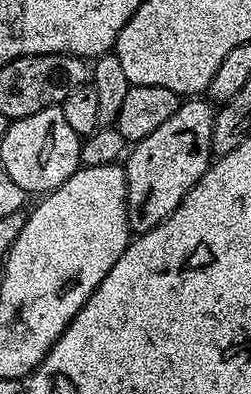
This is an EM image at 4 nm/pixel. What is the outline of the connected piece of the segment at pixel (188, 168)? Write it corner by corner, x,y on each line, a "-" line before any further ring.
201,96
190,97
182,101
175,116
170,116
151,136
139,140
128,151
123,165
127,176
129,228
134,235
146,234
169,218
171,212
179,208
183,196
187,196
203,172
207,172
214,157
211,148
214,113
212,101

